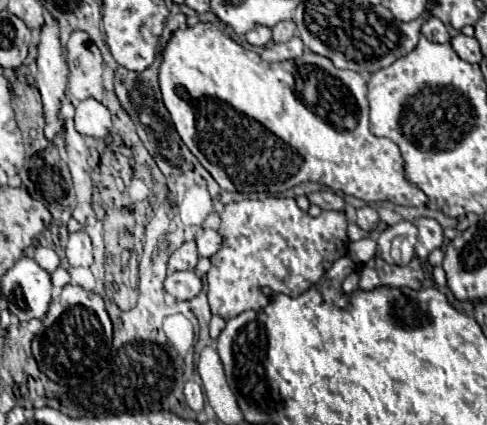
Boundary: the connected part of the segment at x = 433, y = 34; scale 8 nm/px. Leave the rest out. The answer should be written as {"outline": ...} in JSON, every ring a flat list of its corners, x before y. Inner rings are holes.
{"outline":[[430,17,424,25,422,25,422,33,428,41,434,41,434,43,450,43,450,35,448,35,448,29,446,25,436,19,436,17]]}

